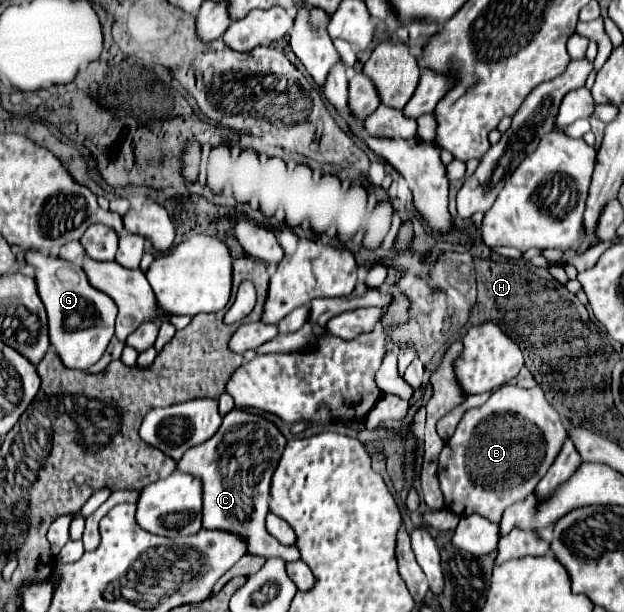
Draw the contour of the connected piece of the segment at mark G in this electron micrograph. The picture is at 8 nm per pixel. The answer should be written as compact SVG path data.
M28 250L26 262L36 270L34 276L38 284L38 294L48 312L52 348L56 350L66 368L88 370L102 358L110 338L114 336L114 300L108 294L96 290L88 282L84 270L74 262L50 256L40 250Z

